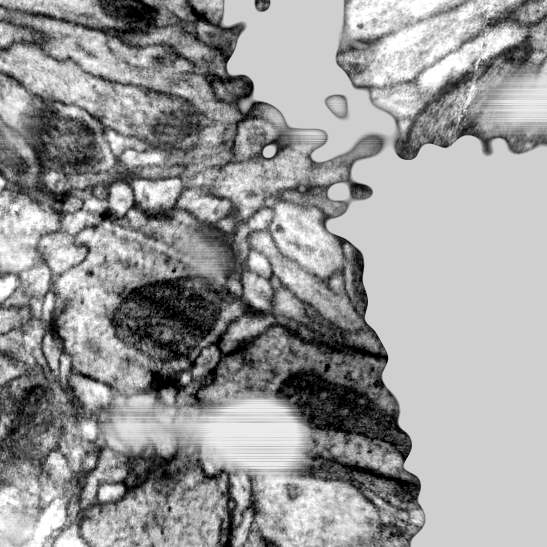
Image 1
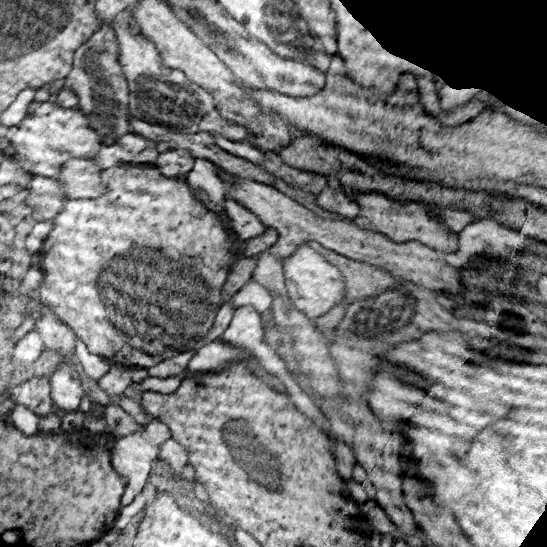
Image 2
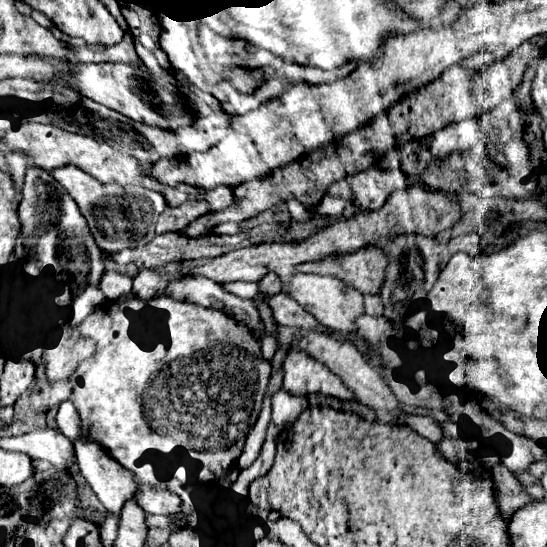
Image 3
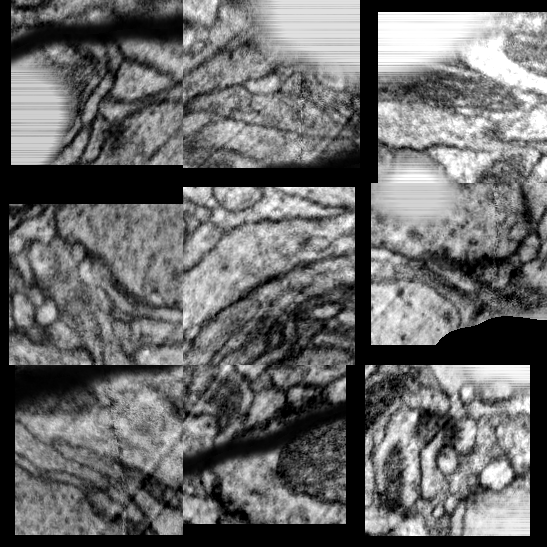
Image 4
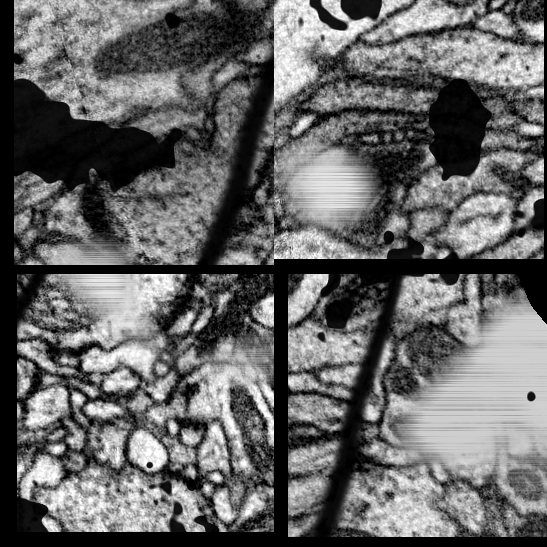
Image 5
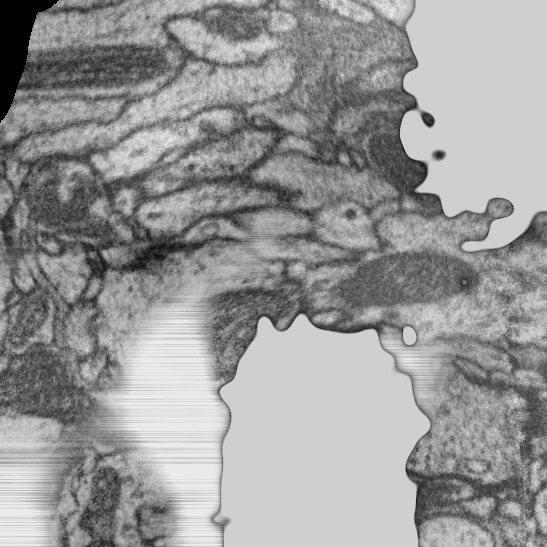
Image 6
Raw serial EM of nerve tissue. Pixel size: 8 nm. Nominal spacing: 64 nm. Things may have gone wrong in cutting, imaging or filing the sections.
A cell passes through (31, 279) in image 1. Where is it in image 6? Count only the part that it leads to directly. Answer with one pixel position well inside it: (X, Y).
(91, 369)

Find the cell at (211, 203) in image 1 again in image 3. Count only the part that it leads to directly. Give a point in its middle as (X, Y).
(244, 289)

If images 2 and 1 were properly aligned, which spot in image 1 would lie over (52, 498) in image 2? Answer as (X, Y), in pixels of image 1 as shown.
(165, 541)

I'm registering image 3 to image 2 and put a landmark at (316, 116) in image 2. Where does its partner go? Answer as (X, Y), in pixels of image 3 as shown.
(237, 159)

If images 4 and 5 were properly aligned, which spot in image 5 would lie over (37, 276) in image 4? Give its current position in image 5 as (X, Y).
(56, 414)

